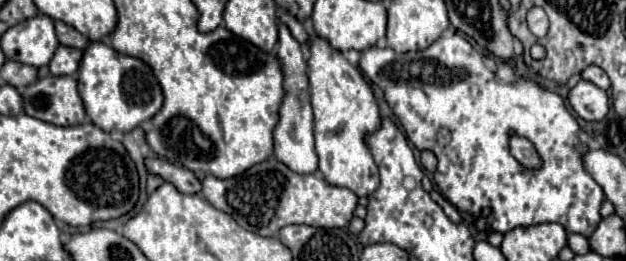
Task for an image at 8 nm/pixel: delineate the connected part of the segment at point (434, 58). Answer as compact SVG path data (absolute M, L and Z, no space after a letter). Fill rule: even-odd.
M459 32L449 34L449 36L441 36L441 38L435 40L427 50L407 52L407 54L397 54L397 52L393 52L391 48L377 48L377 46L371 46L371 48L363 50L361 62L359 62L361 70L371 78L371 82L377 84L377 86L383 90L385 100L387 100L389 108L393 110L393 114L399 118L399 122L401 122L401 126L403 126L407 138L409 138L419 150L431 150L431 152L437 156L439 164L437 164L437 170L435 170L433 178L435 178L437 186L441 188L443 196L445 196L457 210L469 212L469 214L473 214L475 218L479 218L479 216L481 216L481 210L483 210L485 206L489 206L489 208L491 208L491 214L489 214L485 220L487 220L487 224L489 224L489 228L491 228L493 232L501 232L501 234L505 234L505 232L509 232L509 230L513 230L513 228L517 228L517 226L531 226L531 224L541 224L541 222L557 222L557 224L563 224L563 228L565 228L567 232L583 234L583 236L589 238L589 236L595 232L595 226L599 226L599 222L601 222L599 210L601 210L601 204L603 204L603 200L605 200L605 194L603 194L601 186L591 178L591 174L589 174L589 172L585 170L585 166L583 166L583 156L589 152L589 144L583 142L581 136L579 136L579 132L581 132L579 122L569 114L569 110L565 108L565 102L563 102L563 98L561 98L559 94L551 92L551 90L547 90L547 88L541 88L537 82L533 82L533 80L529 80L529 78L517 76L515 70L509 66L509 62L503 62L503 64L505 64L505 72L491 72L491 70L483 64L481 54L479 54L479 52L471 46L471 42L467 40L467 36L465 36L465 34L459 34ZM511 130L513 130L517 136L525 136L527 140L531 140L531 144L537 148L539 156L543 158L543 166L541 166L539 170L527 170L527 168L523 168L523 166L509 154L509 132L511 132Z

